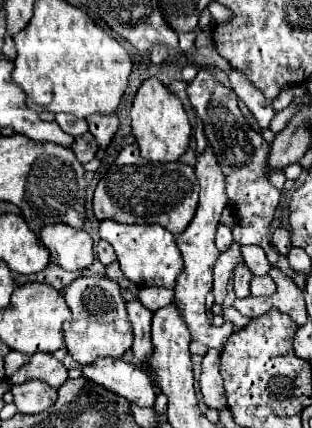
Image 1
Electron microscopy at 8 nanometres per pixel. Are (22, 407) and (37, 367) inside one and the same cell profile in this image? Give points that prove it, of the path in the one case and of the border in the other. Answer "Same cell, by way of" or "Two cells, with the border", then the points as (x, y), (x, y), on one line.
Two cells, with the border (10, 384), (23, 384), (27, 381), (39, 380), (44, 381), (45, 383), (47, 383), (47, 385), (50, 385), (51, 387), (54, 387), (58, 390)

